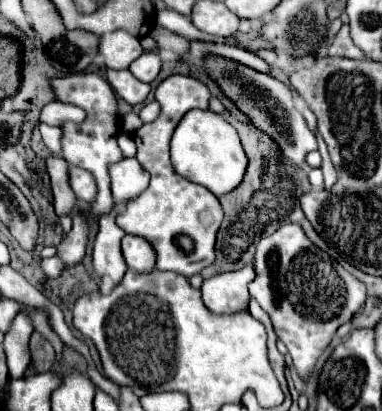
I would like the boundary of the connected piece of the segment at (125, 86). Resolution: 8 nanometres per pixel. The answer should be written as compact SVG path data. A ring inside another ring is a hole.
M108 69L108 83L112 85L112 89L128 103L136 105L142 103L148 93L150 93L150 85L138 81L136 77L132 77L130 69L124 71L116 71L116 69Z

